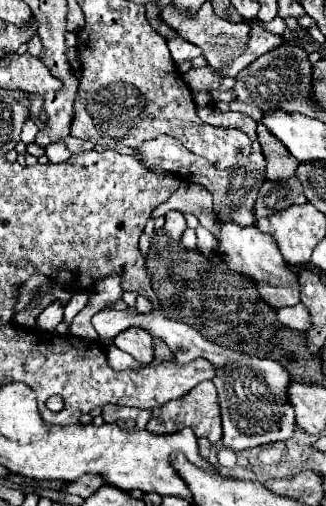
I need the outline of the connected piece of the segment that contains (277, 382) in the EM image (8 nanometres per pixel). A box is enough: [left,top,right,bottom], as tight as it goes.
[91,308,295,450]

